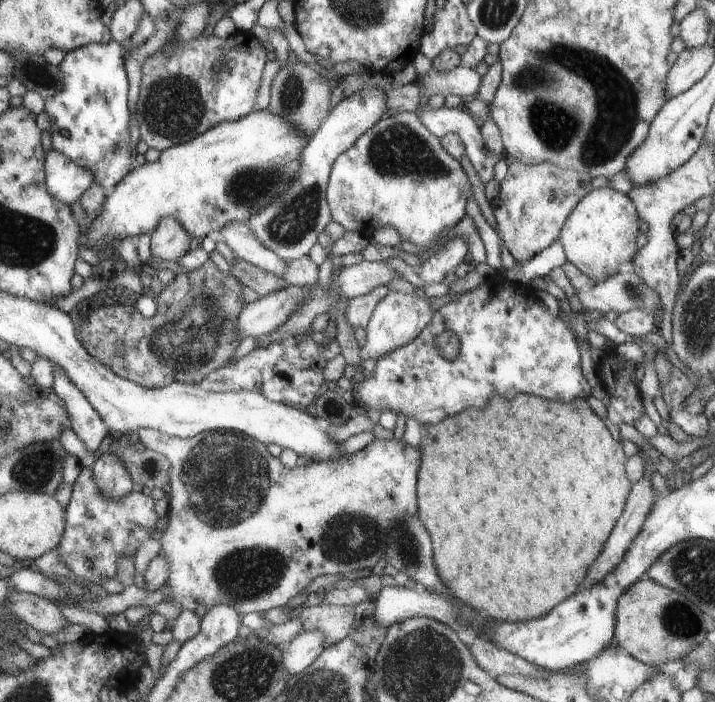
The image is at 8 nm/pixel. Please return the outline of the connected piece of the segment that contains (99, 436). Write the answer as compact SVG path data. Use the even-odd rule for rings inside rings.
M54 364L54 379L51 390L64 401L64 408L71 420L70 428L84 442L89 452L96 453L108 433L103 418L60 365Z

